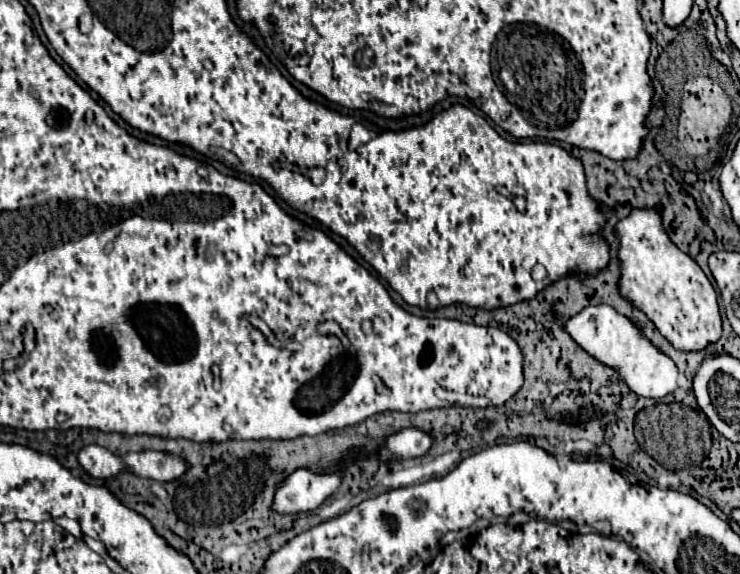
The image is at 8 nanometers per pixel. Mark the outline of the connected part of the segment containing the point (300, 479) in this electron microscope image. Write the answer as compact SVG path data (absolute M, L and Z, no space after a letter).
M308 469L294 471L278 485L272 509L278 513L302 513L316 509L340 485L340 473L316 475Z

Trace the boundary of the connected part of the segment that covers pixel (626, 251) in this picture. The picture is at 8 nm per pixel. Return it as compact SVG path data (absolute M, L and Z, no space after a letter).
M633 209L616 225L620 235L620 261L626 277L626 299L654 321L660 333L678 351L702 351L722 337L718 295L704 271L682 253L662 229L653 209Z

